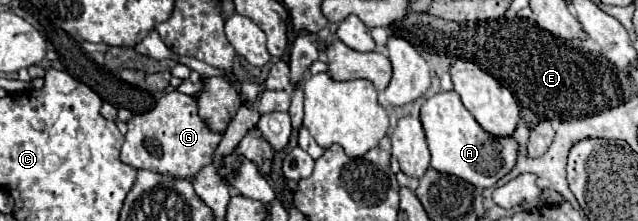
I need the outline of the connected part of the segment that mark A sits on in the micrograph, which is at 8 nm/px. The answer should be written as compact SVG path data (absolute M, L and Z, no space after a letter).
M441 91L421 107L421 123L431 151L431 167L439 173L463 177L505 177L517 163L519 143L513 137L493 137L463 107L455 91Z

